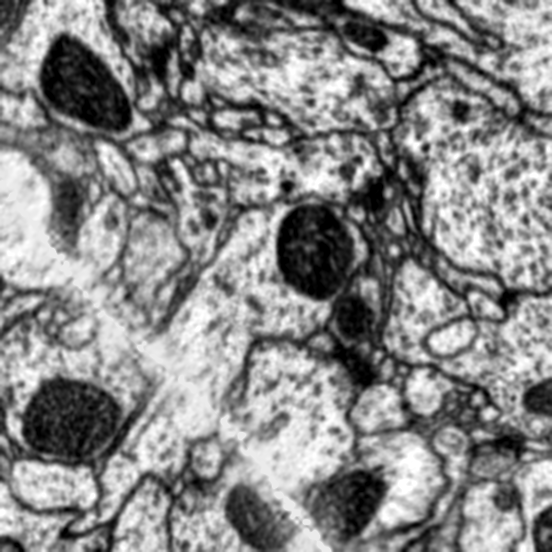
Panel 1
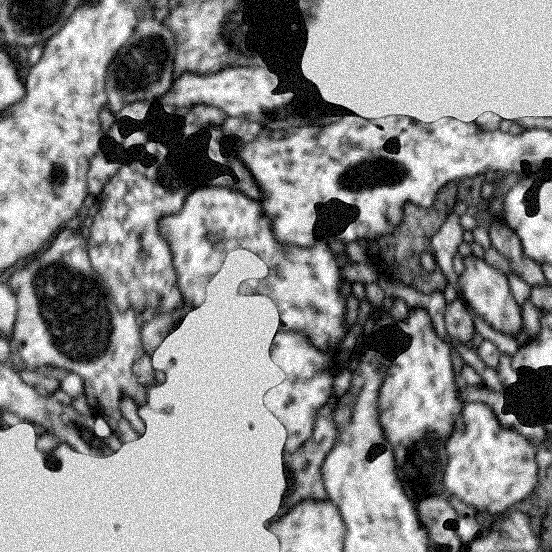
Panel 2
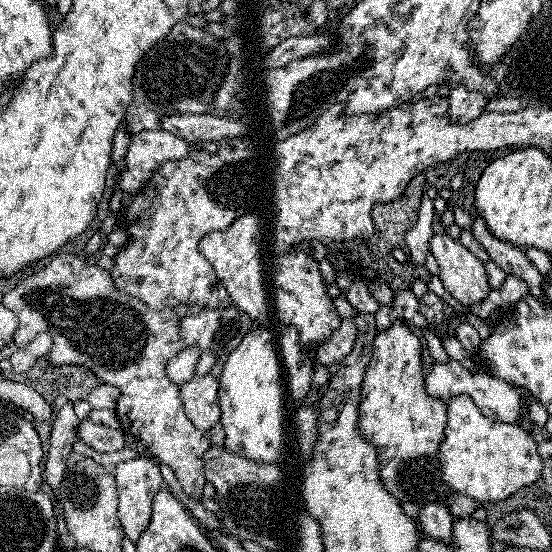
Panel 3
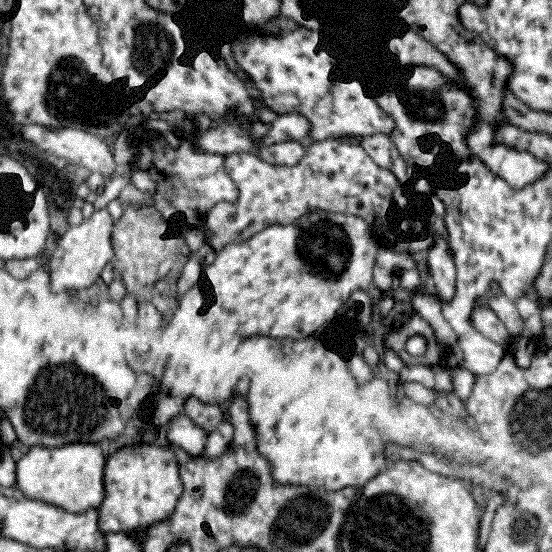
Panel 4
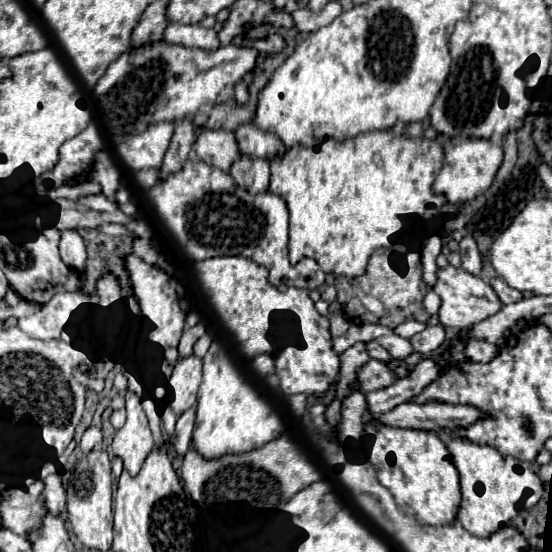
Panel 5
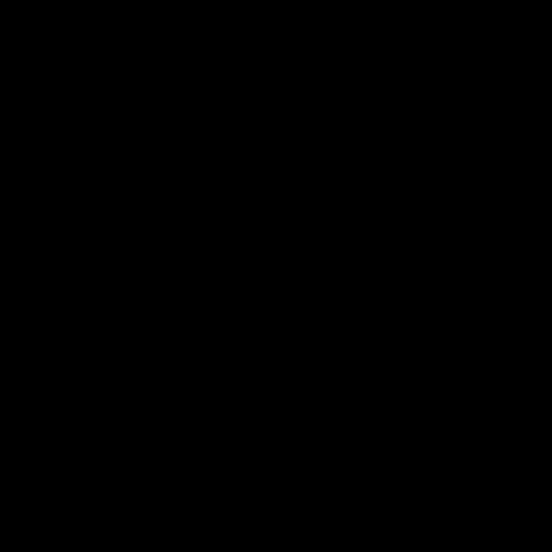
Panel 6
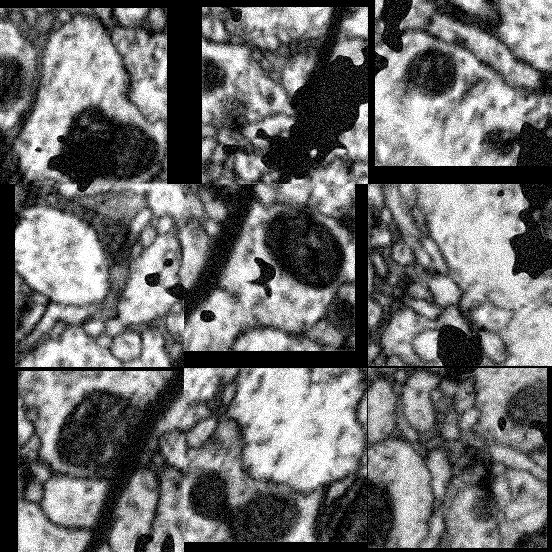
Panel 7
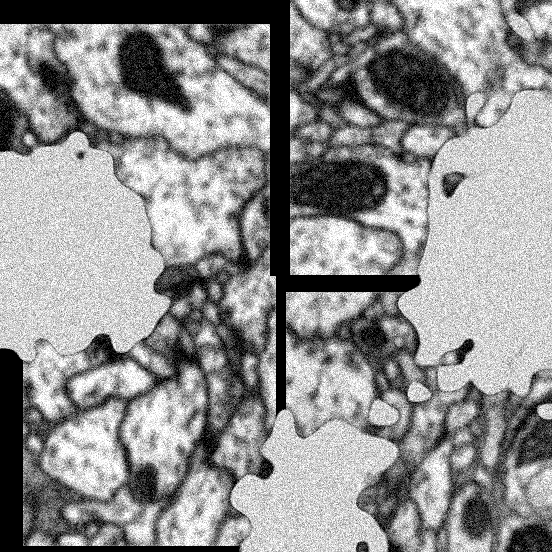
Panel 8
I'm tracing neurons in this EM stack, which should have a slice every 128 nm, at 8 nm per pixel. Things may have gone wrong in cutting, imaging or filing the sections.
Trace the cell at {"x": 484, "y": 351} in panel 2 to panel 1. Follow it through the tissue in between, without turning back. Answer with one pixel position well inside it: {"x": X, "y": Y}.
{"x": 77, "y": 332}

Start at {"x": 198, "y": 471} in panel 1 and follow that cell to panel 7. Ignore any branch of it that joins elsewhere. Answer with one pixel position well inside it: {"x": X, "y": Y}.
{"x": 180, "y": 449}

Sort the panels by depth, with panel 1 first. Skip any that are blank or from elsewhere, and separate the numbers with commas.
1, 7, 4, 5, 8, 3, 2

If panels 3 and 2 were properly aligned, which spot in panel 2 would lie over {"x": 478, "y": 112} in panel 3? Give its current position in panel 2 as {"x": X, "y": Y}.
{"x": 498, "y": 129}

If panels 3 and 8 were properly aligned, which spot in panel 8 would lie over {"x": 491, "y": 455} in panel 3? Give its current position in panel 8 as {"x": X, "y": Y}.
{"x": 87, "y": 451}

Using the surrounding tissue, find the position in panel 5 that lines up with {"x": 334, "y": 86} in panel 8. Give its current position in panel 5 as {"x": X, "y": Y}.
{"x": 214, "y": 70}

